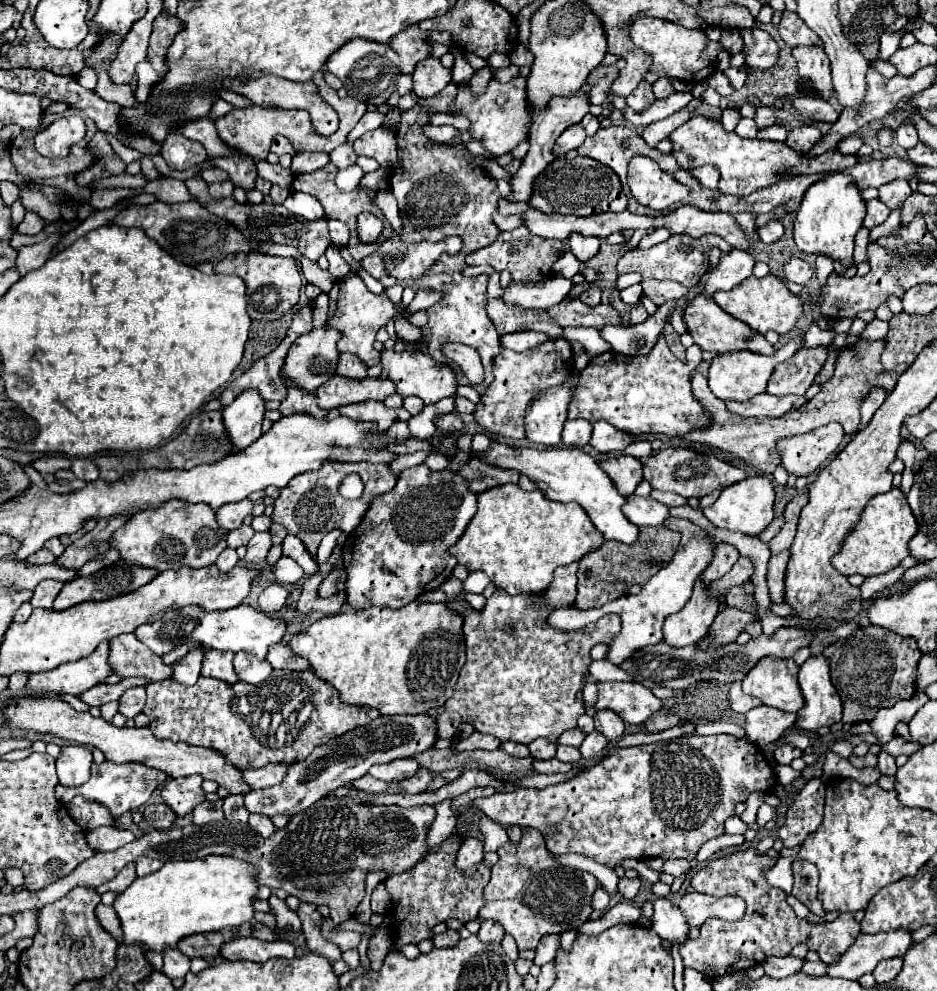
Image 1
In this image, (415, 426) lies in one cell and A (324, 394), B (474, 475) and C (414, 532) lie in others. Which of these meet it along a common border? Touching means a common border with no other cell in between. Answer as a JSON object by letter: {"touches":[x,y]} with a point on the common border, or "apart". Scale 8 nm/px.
{"A":"apart","B":"apart","C":"apart"}

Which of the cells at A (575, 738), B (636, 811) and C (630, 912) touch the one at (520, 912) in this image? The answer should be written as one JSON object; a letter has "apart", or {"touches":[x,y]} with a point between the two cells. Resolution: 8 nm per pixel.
{"A":"apart","B":{"touches":[542,835]},"C":{"touches":[582,924]}}

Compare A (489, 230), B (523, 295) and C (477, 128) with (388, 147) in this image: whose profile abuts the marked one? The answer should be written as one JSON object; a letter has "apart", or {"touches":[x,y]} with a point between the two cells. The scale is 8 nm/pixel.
{"A":{"touches":[396,149]},"B":"apart","C":"apart"}

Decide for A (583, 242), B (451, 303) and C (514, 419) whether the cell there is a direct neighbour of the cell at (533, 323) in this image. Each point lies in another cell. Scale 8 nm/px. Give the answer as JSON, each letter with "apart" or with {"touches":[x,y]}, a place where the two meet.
{"A":"apart","B":{"touches":[490,319]},"C":{"touches":[555,339]}}

